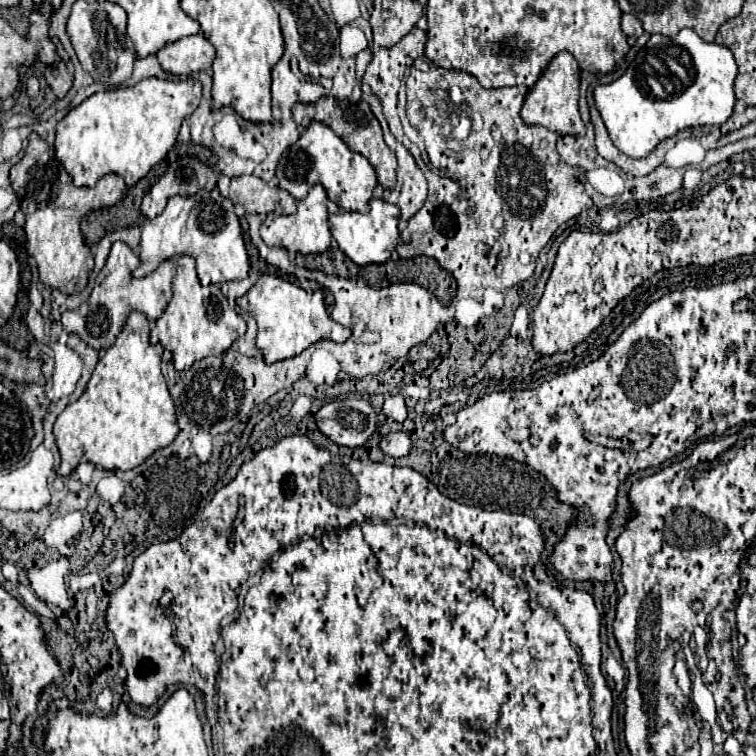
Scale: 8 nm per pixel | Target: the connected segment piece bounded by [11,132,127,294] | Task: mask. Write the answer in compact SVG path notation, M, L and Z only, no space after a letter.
M31 132L25 156L11 168L11 186L21 202L21 210L25 212L27 252L39 266L41 282L63 294L79 294L93 270L93 254L79 230L81 218L89 210L117 204L127 190L123 178L119 174L107 174L95 188L77 188L63 164L55 158L55 148L37 132Z

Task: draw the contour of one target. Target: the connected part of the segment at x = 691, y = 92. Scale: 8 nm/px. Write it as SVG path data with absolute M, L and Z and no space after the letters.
M683 28L675 38L653 34L651 40L645 44L645 48L637 52L637 58L627 68L627 72L611 84L597 86L593 98L613 144L631 158L647 158L657 148L659 142L673 138L681 130L727 122L735 106L735 92L733 92L735 74L737 64L727 46L715 42L703 42L695 34L695 30Z

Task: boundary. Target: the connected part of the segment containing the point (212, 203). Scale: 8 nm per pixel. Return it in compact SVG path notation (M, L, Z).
M211 190L211 192L199 192L197 196L173 196L165 210L155 216L153 220L147 220L141 226L141 261L140 265L133 272L135 278L146 277L151 274L163 260L181 256L181 254L191 254L197 260L197 272L199 272L199 280L203 282L203 286L207 284L217 284L217 282L227 282L227 280L243 280L249 272L249 256L245 250L245 242L243 242L243 232L239 226L239 218L233 212L235 204L229 198L223 198L219 194L219 190Z

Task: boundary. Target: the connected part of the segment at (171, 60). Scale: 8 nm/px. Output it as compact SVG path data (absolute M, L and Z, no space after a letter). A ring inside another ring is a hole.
M199 32L193 36L185 36L177 42L165 44L157 52L157 58L163 70L171 74L193 74L211 68L215 58L215 48Z

